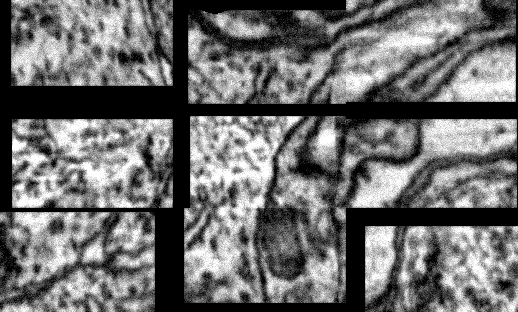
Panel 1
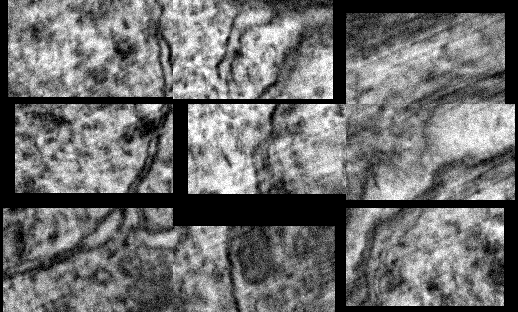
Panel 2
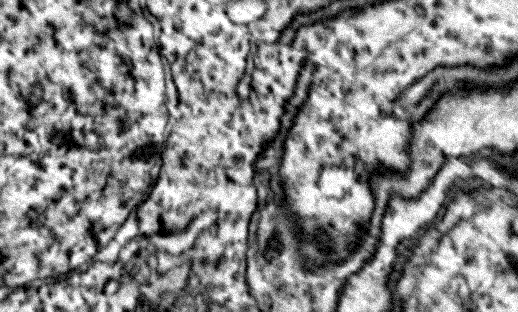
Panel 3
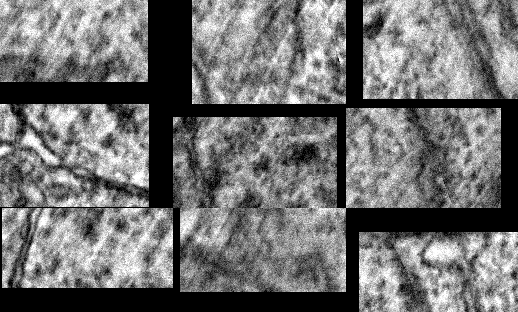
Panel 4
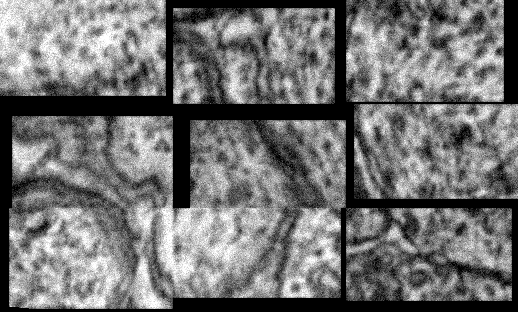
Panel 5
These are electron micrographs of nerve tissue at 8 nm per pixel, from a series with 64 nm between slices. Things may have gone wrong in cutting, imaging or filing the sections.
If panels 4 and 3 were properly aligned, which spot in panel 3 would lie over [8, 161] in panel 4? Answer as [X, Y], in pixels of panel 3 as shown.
[152, 254]

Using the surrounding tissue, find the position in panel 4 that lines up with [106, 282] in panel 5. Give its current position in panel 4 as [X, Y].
[451, 85]

